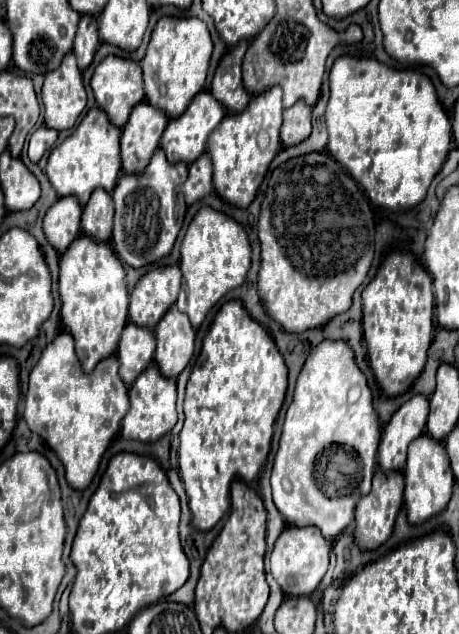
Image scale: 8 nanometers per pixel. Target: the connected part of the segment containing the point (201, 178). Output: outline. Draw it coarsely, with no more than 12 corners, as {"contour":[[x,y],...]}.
{"contour":[[203,153],[189,165],[183,187],[191,207],[213,191],[211,159]]}

